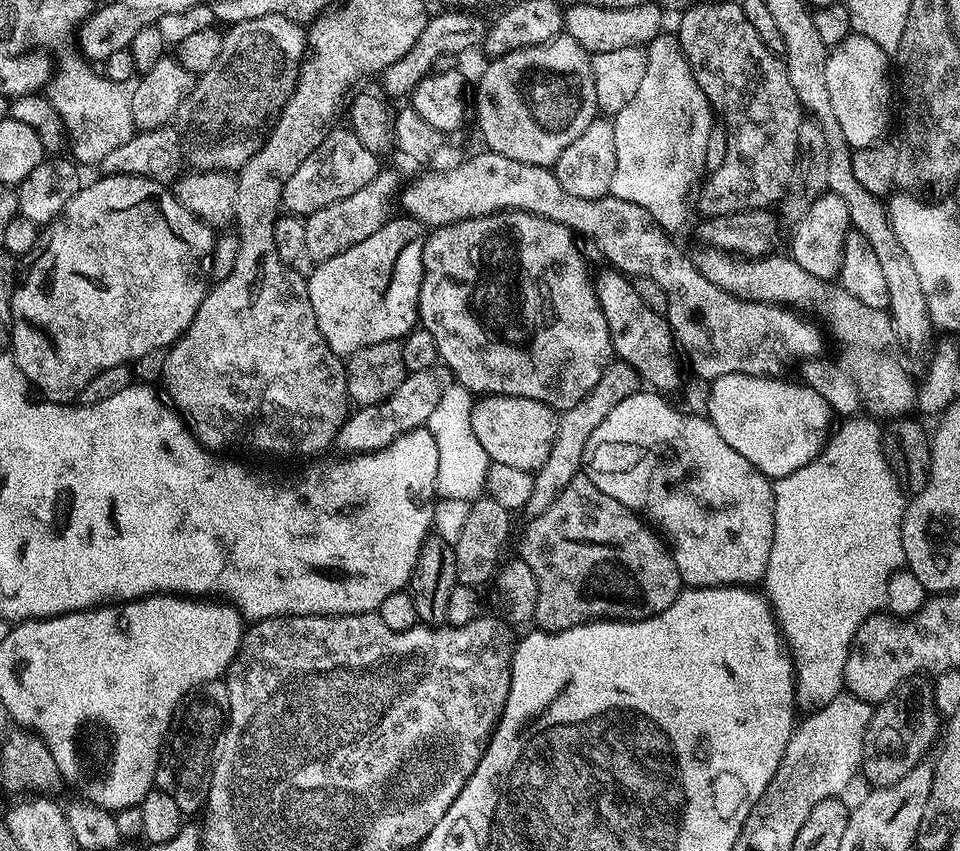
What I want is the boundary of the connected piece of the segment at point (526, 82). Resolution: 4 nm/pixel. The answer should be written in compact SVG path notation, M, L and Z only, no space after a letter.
M561 34L555 40L545 44L519 48L513 52L507 52L505 56L489 59L487 62L489 64L485 66L484 73L480 76L480 85L476 88L476 124L480 127L481 138L488 143L485 145L493 152L506 154L506 158L514 158L514 162L526 162L530 166L552 168L557 158L562 154L562 150L566 150L566 146L570 146L570 142L574 142L574 138L578 138L578 134L582 134L582 130L586 130L586 126L590 126L590 122L597 119L596 83L592 69L592 56L586 50L582 50L582 46L578 46L578 42L574 42L574 38Z

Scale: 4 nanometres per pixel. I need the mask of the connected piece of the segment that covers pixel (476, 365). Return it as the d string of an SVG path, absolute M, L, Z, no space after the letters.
M527 212L478 216L475 220L460 220L456 224L447 224L431 233L424 244L424 278L420 287L418 320L423 328L434 334L440 360L456 375L455 383L459 387L467 388L469 393L479 394L481 397L534 398L534 402L542 402L551 408L563 410L582 402L582 398L586 398L586 394L590 394L590 390L598 386L598 378L602 378L602 374L614 360L612 339L590 276L588 280L588 264L576 243L577 237L566 226L543 220L540 216L531 216Z

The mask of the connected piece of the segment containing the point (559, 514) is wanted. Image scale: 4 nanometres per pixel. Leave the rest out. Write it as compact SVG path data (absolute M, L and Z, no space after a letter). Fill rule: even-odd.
M577 474L554 506L526 526L518 556L538 578L537 629L561 632L598 620L645 620L669 608L681 594L678 566L665 541L618 498L602 494L586 475Z

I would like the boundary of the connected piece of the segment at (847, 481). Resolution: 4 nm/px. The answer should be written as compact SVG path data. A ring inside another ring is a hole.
M861 418L845 419L843 421L844 425L842 425L840 429L837 427L835 431L829 435L828 443L825 444L824 449L820 451L813 460L806 462L806 466L802 466L798 470L794 470L794 474L786 474L785 476L779 477L779 479L772 484L772 501L774 502L774 542L770 546L770 558L768 559L766 570L764 571L762 588L765 588L763 588L763 591L766 593L769 603L772 605L772 610L776 614L776 623L780 625L780 630L786 641L787 647L790 649L791 655L794 657L794 663L796 665L796 702L805 713L817 712L822 706L826 706L830 702L834 702L834 698L845 691L844 671L846 670L846 658L848 657L848 649L852 646L852 640L856 636L856 631L860 629L864 622L871 619L872 616L877 615L877 613L887 605L888 599L886 598L886 588L888 583L896 572L901 571L901 569L905 567L904 551L902 550L902 518L904 517L904 509L906 507L906 494L900 489L900 483L897 482L896 476L892 473L890 466L888 465L888 459L884 453L884 438L882 435L881 425L876 425L879 423L872 418L867 418L868 420L860 419Z

